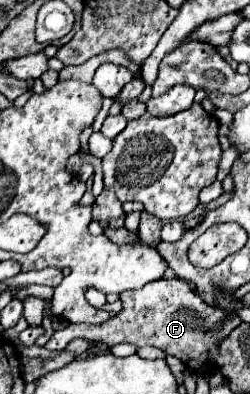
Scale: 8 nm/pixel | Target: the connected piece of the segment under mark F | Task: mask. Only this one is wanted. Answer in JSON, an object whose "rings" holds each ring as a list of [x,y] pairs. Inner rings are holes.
{"rings":[[[162,278],[146,284],[140,290],[128,290],[120,294],[122,310],[102,326],[82,326],[68,324],[66,328],[54,332],[44,348],[52,352],[62,352],[74,338],[86,338],[102,342],[108,348],[120,342],[130,342],[134,346],[156,346],[170,356],[176,356],[184,366],[196,374],[212,374],[216,370],[216,356],[206,356],[206,350],[212,348],[214,338],[226,338],[224,326],[208,324],[206,320],[206,302],[196,294],[194,286],[186,284],[180,278]]]}

